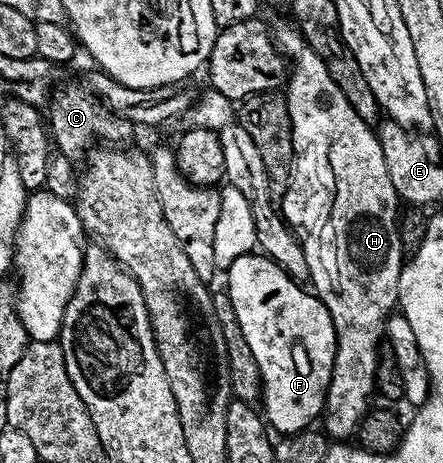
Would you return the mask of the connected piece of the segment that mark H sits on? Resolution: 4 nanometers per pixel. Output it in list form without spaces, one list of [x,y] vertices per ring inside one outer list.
[[[285,21],[285,23],[280,23],[277,27],[274,27],[274,38],[276,46],[280,48],[281,52],[290,57],[290,78],[286,83],[286,98],[290,109],[290,117],[292,118],[292,170],[288,177],[288,185],[285,187],[282,196],[282,202],[284,202],[284,207],[282,203],[282,214],[285,223],[292,228],[296,238],[300,240],[304,247],[311,290],[324,302],[326,309],[330,313],[330,321],[334,321],[336,352],[334,353],[330,385],[324,398],[322,412],[322,424],[324,423],[324,427],[322,426],[322,431],[329,440],[348,441],[355,436],[357,429],[360,428],[360,423],[364,420],[364,416],[370,410],[368,402],[371,401],[372,395],[374,399],[374,392],[376,391],[376,356],[378,348],[386,335],[388,317],[393,314],[400,298],[400,269],[406,262],[406,252],[400,246],[398,211],[396,215],[398,196],[394,185],[390,185],[390,173],[386,173],[386,157],[382,157],[379,134],[373,130],[369,123],[362,121],[362,117],[358,117],[358,113],[354,113],[354,109],[350,109],[350,101],[346,101],[342,89],[338,89],[338,85],[334,85],[334,77],[330,77],[330,73],[326,73],[326,65],[322,65],[322,57],[318,57],[318,53],[314,53],[314,49],[310,49],[310,45],[302,37],[300,30],[291,22]]]

